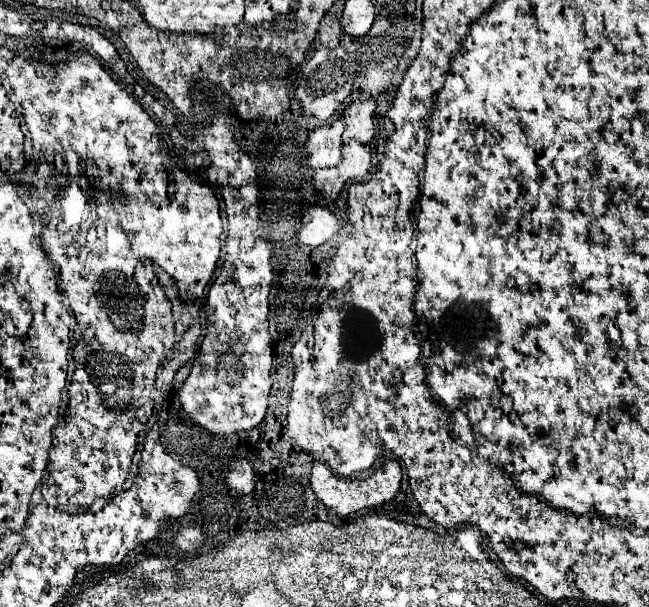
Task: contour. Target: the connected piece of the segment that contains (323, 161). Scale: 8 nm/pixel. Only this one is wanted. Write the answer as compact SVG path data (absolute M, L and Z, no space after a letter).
M343 116L331 124L331 128L319 128L309 134L309 166L313 168L327 168L327 166L337 166L343 158L343 136L345 132L345 120Z

